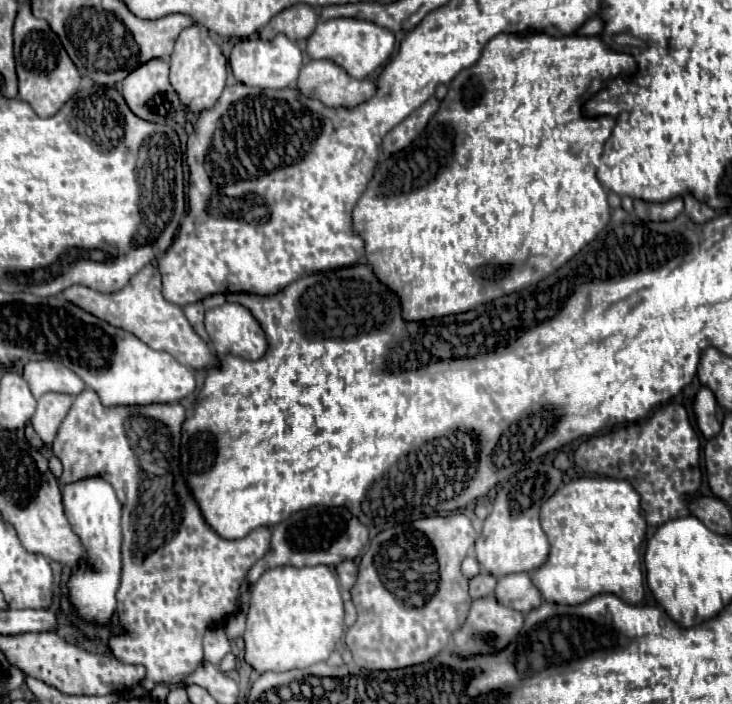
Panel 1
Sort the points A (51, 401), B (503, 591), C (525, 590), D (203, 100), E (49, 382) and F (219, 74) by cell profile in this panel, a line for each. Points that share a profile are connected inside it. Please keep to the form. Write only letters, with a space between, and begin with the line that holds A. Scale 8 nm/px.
A
B C
D F
E

